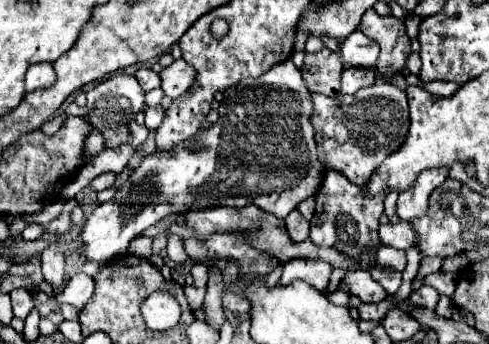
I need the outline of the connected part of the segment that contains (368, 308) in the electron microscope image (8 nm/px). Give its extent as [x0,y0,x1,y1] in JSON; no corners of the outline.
[358,295,396,323]

